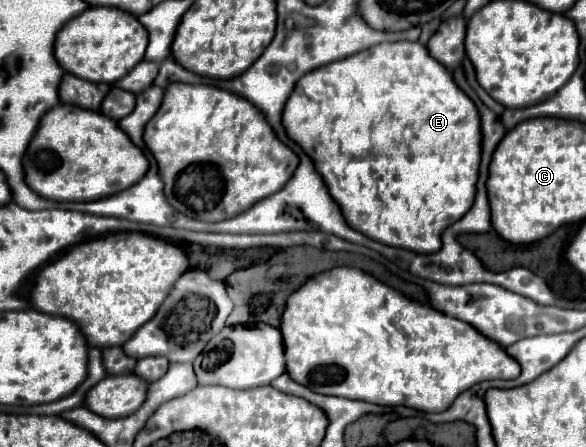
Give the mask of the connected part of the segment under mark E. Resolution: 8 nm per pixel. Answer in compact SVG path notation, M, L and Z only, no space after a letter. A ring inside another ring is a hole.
M396 41L396 43L380 43L346 59L334 61L326 67L318 67L306 73L296 89L292 91L282 117L290 139L294 139L314 161L318 173L324 177L330 195L340 205L342 215L356 231L362 231L374 241L384 245L410 249L414 253L434 253L442 247L442 231L450 227L450 223L462 219L466 211L472 207L476 197L476 183L480 173L480 155L482 155L482 129L480 129L480 113L474 101L454 83L452 73L446 71L436 59L430 59L430 53L418 41Z

